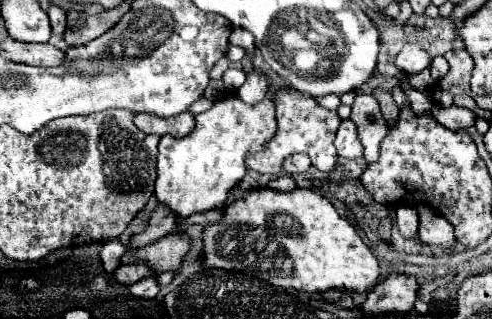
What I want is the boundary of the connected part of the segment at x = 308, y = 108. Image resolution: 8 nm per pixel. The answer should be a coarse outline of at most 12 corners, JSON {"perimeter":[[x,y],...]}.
{"perimeter":[[295,89],[275,95],[277,133],[247,167],[275,175],[293,153],[335,169],[341,125]]}

